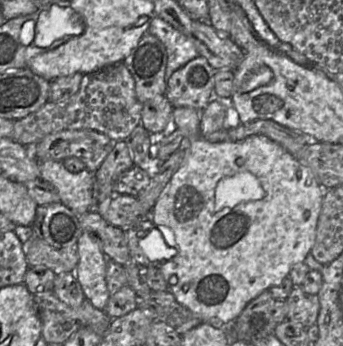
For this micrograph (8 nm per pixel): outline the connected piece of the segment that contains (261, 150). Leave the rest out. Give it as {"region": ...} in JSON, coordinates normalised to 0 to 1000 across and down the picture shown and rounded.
{"region":[[[551,309],[507,312],[501,344],[513,370],[531,379],[536,399],[525,436],[536,457],[522,488],[472,552],[449,598],[437,613],[437,633],[455,650],[493,659],[510,685],[516,734],[499,751],[472,760],[464,780],[496,844],[519,876],[574,910],[589,934],[609,934],[624,945],[656,948],[671,942],[703,908],[717,882],[773,838],[810,827],[840,801],[851,772],[880,760],[907,728],[921,685],[927,630],[936,613],[945,543],[936,540],[907,491],[869,468],[857,451],[816,416],[793,408],[770,390],[726,393],[700,408],[612,410],[583,382],[583,324]]]}

